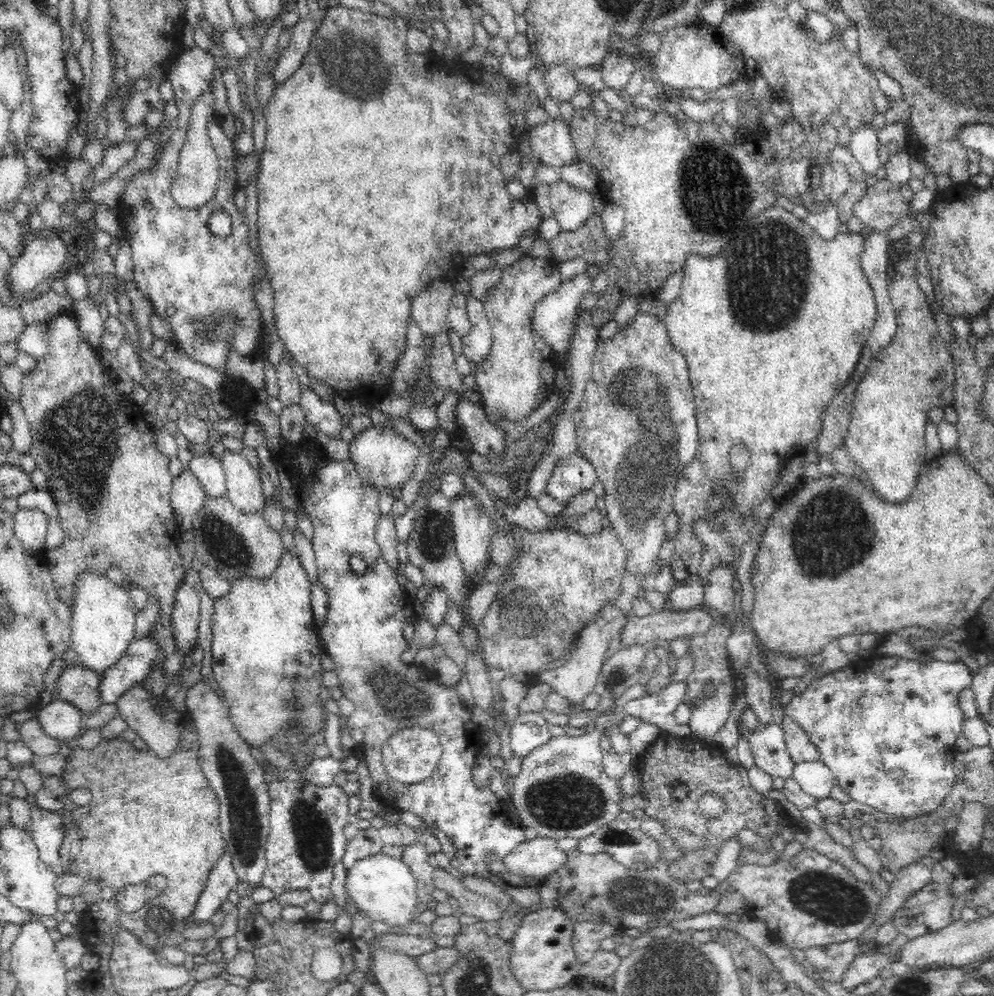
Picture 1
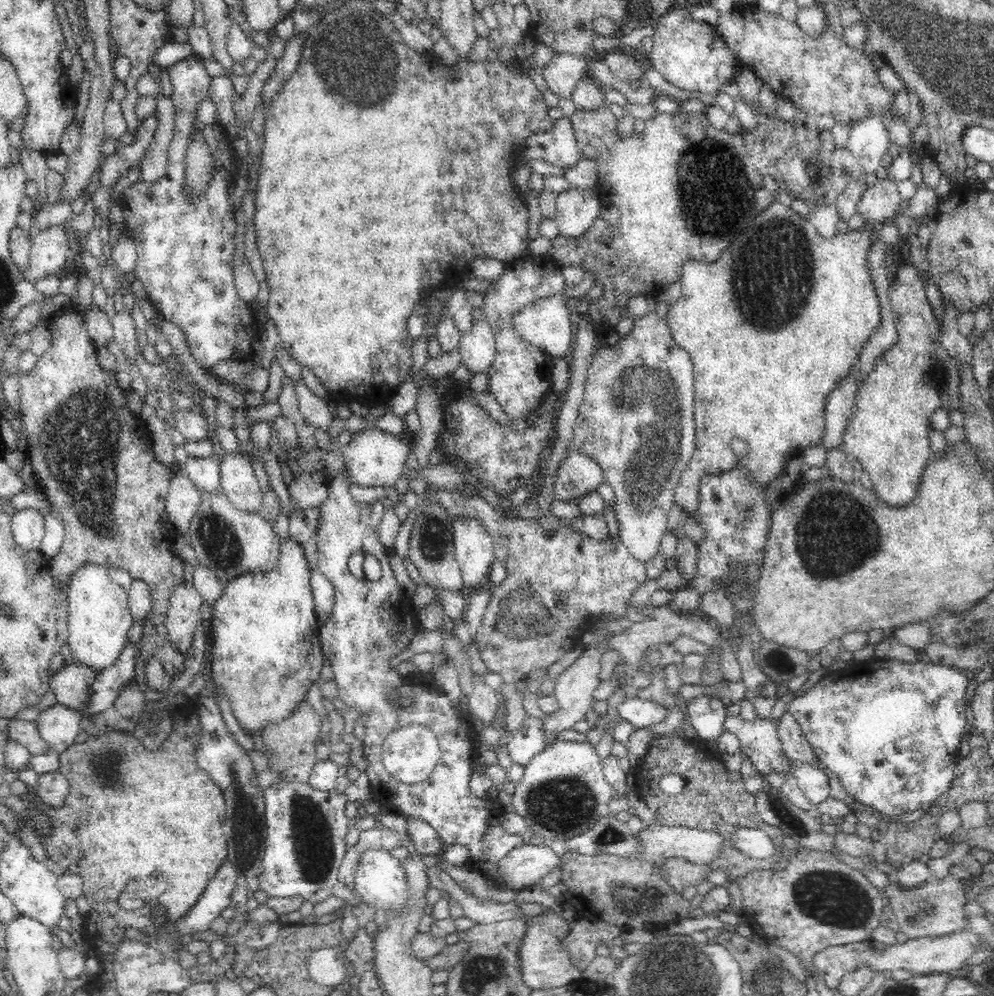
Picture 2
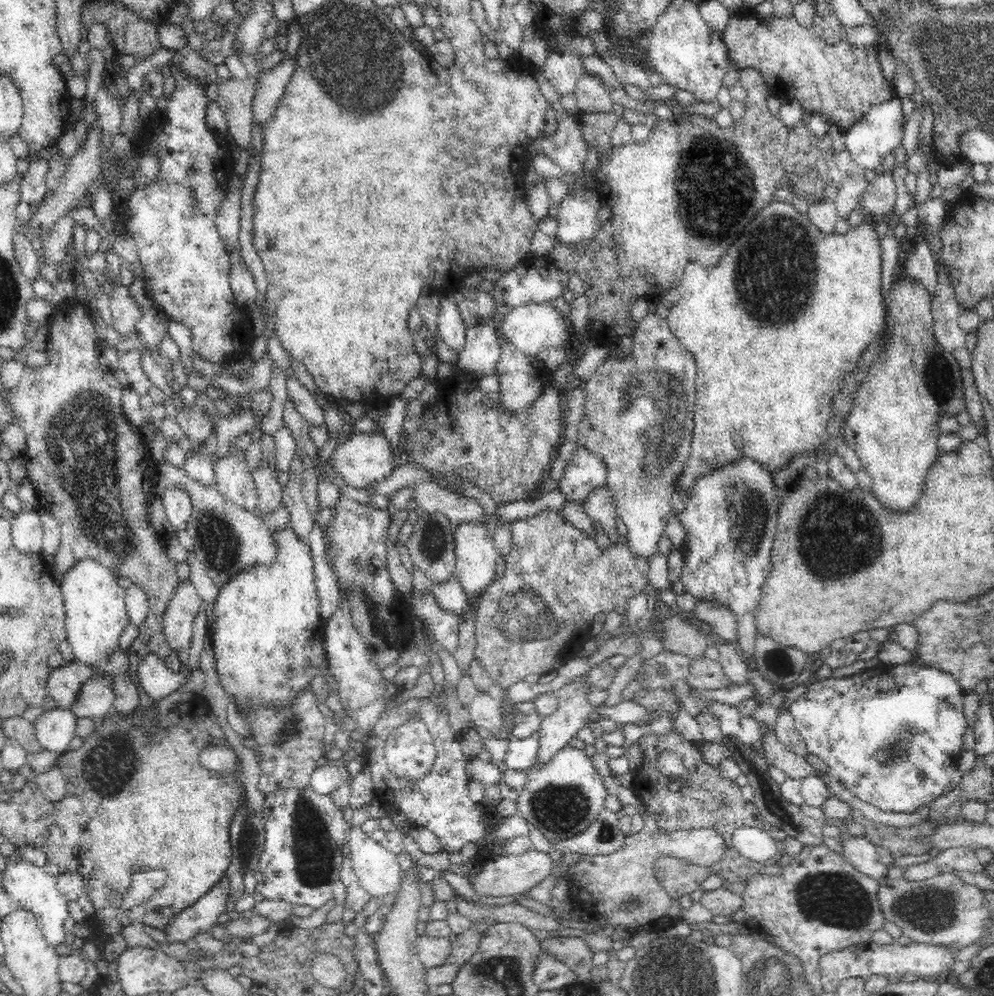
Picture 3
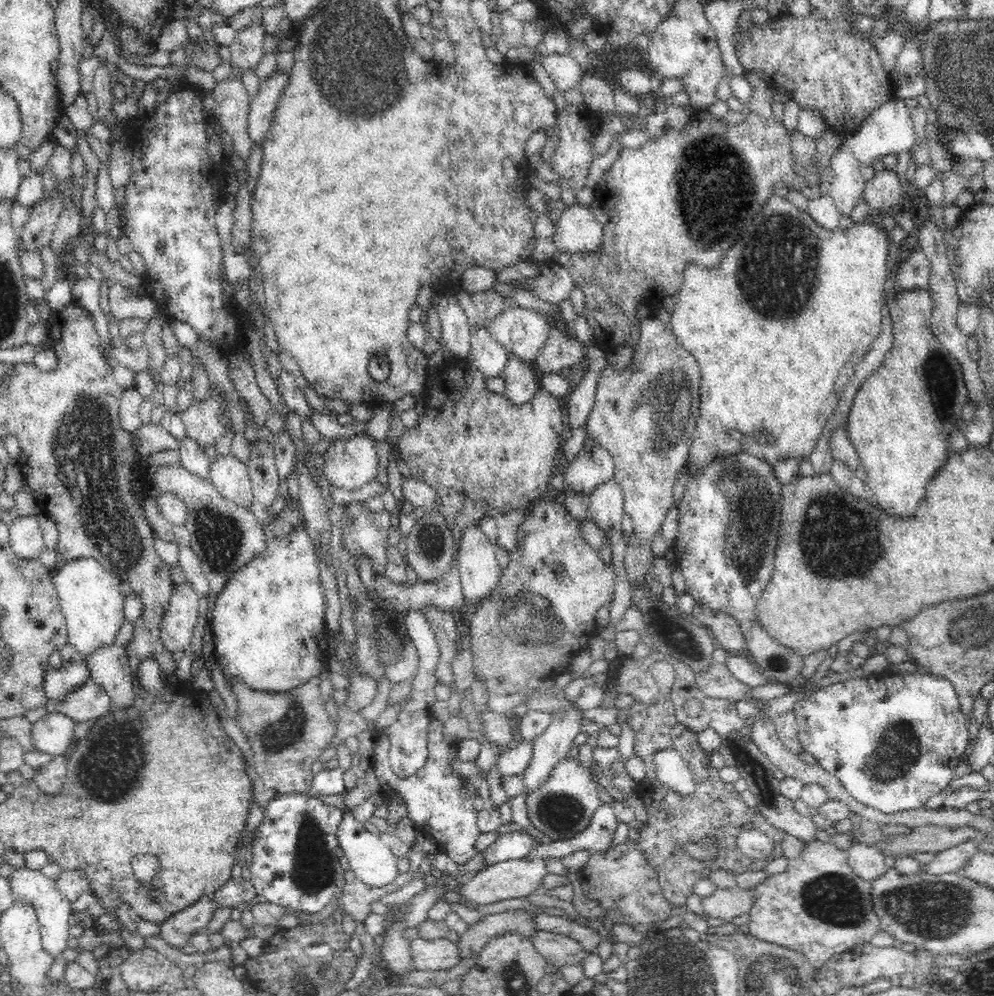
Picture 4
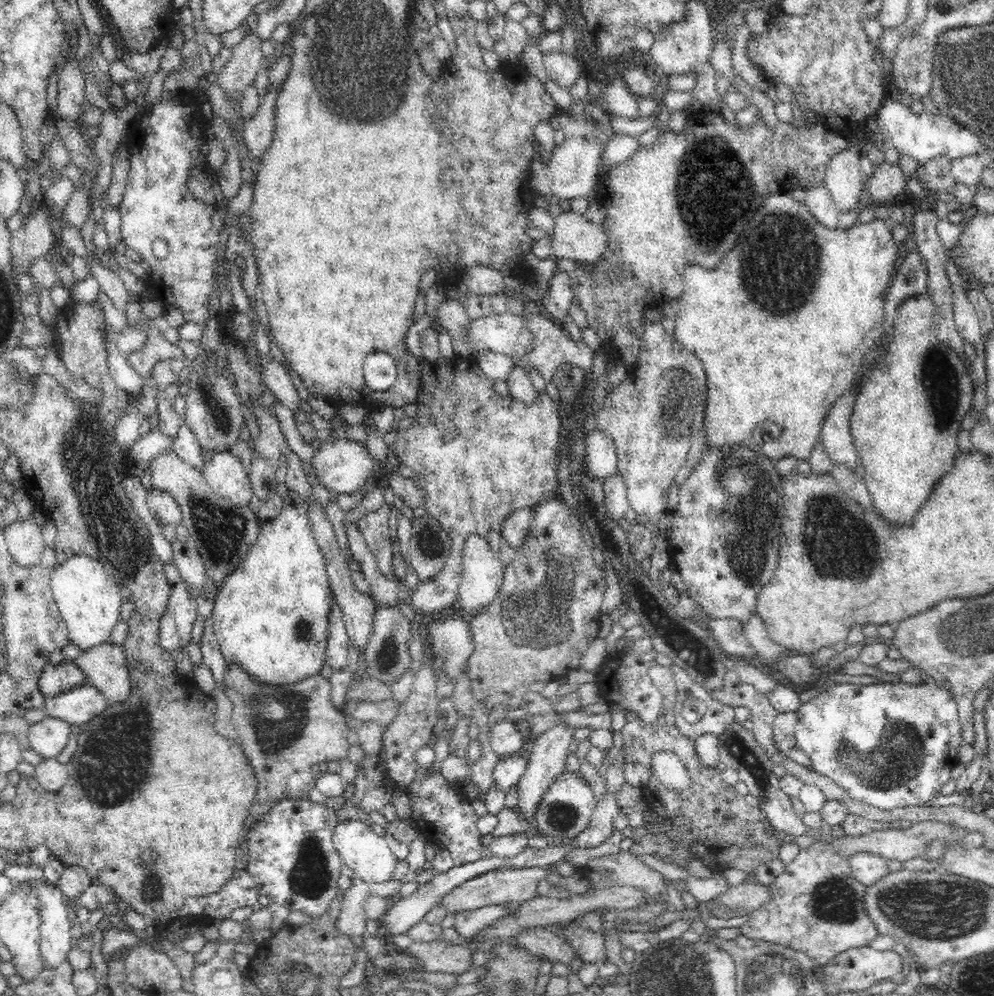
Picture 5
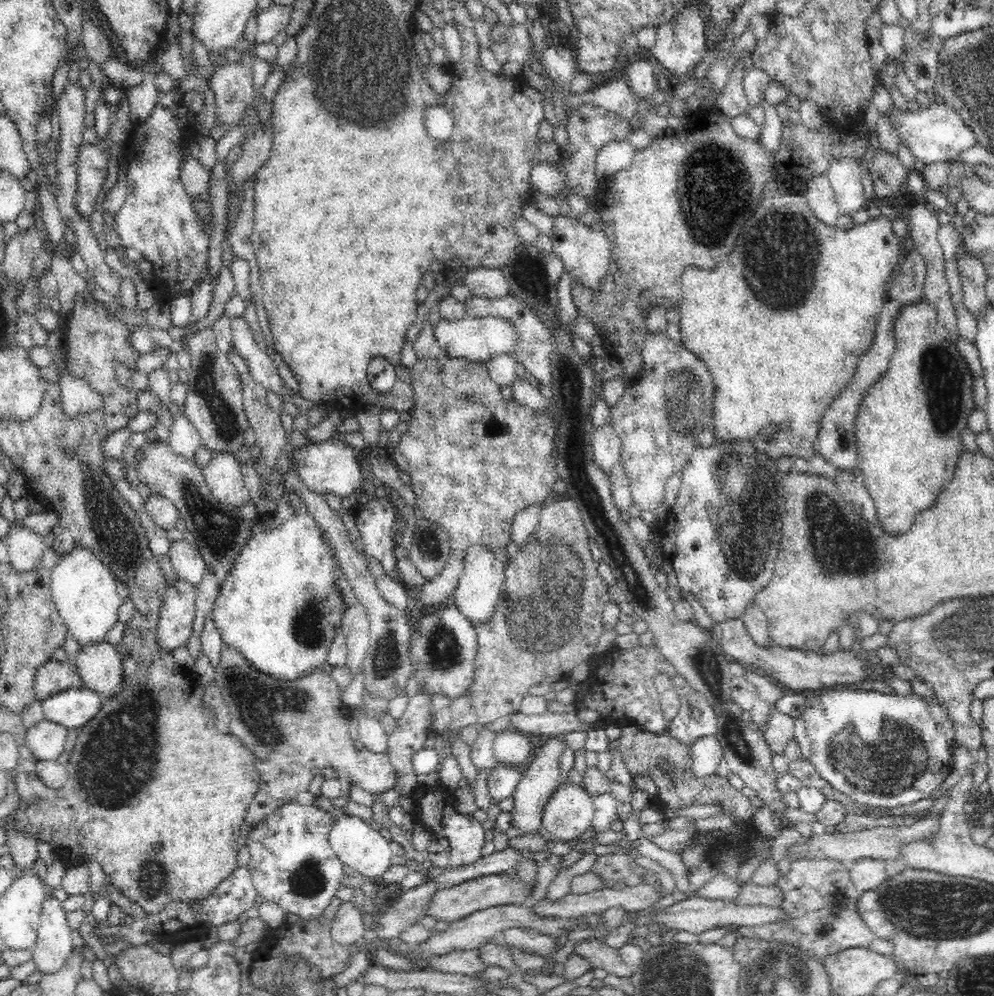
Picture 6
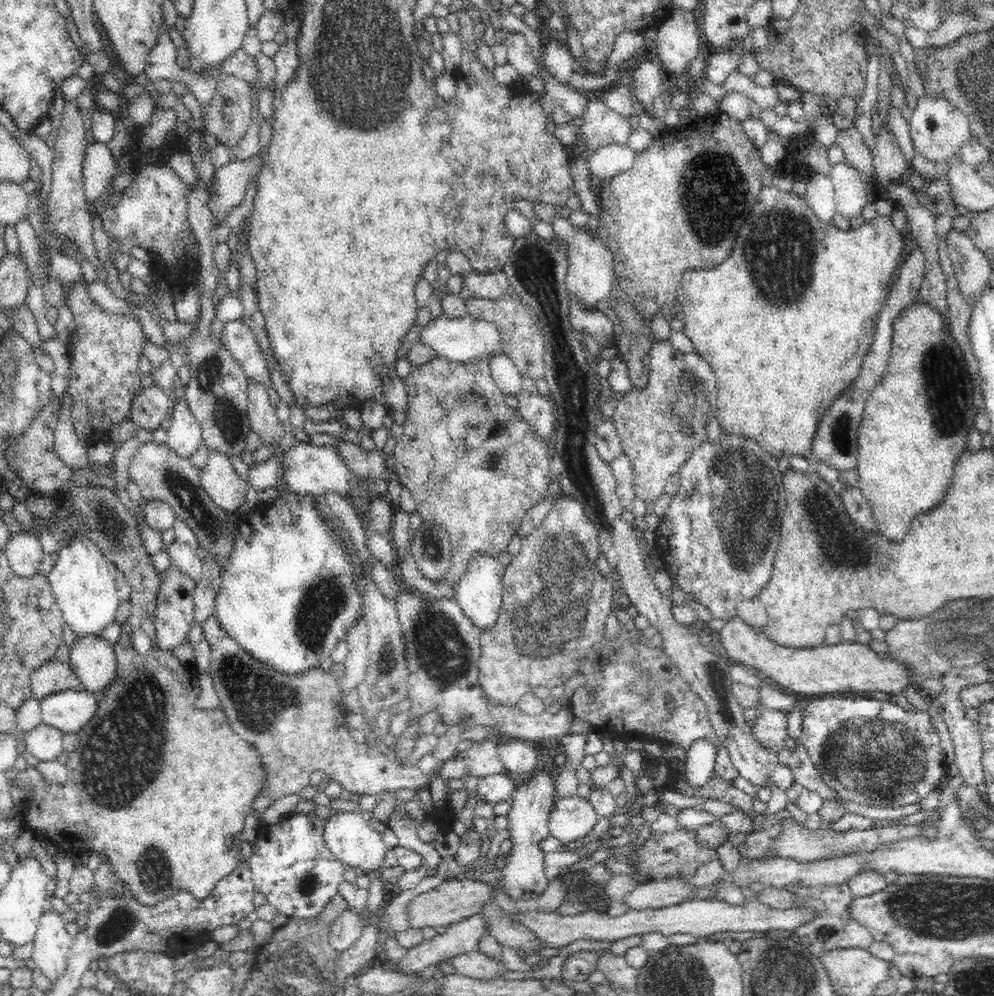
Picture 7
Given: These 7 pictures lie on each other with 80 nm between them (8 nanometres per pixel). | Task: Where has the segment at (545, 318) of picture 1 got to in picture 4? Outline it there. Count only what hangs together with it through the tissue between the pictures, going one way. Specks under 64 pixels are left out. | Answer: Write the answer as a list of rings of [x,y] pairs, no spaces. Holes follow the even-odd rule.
[[[520,306],[508,308],[502,314],[493,316],[488,319],[484,326],[490,333],[490,338],[509,354],[517,356],[521,360],[534,360],[537,350],[545,341],[545,336],[549,333],[549,326],[554,323],[554,320],[549,314],[539,312],[534,309],[524,308]]]

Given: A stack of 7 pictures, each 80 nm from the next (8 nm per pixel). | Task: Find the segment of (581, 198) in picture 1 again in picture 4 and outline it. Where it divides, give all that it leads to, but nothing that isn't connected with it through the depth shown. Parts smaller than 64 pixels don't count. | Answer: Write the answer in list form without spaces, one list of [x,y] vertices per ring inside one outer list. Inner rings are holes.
[[[575,203],[566,206],[559,216],[554,216],[554,241],[555,250],[562,254],[592,254],[597,255],[604,248],[603,225],[595,219],[590,207]]]

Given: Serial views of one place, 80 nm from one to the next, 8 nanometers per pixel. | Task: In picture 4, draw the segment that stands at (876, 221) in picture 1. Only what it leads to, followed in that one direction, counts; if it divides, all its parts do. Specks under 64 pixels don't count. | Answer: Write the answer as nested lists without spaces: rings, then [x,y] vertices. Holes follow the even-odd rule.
[[[896,169],[880,170],[869,181],[865,181],[864,202],[874,214],[897,210],[902,194],[902,182]]]

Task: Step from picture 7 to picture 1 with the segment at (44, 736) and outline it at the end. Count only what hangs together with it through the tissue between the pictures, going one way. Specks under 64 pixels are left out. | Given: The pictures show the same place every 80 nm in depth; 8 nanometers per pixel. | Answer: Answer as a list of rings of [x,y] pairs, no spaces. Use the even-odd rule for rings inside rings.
[[[56,698],[39,709],[37,719],[44,734],[58,743],[58,753],[66,758],[80,732],[81,711]]]

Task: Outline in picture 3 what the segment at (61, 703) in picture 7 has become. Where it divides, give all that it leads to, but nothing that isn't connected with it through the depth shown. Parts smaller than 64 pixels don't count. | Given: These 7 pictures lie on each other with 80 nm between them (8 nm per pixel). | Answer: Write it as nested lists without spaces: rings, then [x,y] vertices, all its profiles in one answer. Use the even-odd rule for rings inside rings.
[[[94,674],[82,685],[69,709],[76,718],[101,721],[113,705],[112,687],[111,680]]]

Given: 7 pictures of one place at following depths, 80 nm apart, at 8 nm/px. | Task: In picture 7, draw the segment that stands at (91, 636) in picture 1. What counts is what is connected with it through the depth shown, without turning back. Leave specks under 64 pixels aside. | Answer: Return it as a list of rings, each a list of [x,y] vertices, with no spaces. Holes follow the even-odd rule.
[[[86,534],[69,538],[55,557],[56,564],[47,579],[62,613],[62,620],[77,637],[91,634],[101,636],[102,630],[114,623],[121,603],[116,593],[111,561]]]

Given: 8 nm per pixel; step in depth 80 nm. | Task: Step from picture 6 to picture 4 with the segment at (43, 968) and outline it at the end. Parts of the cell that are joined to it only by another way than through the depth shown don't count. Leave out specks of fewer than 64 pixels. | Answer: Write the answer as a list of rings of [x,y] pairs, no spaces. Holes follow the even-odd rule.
[[[23,866],[13,871],[8,881],[12,887],[14,900],[28,900],[36,907],[44,953],[53,961],[63,959],[64,952],[67,950],[68,938],[71,937],[68,935],[68,930],[70,930],[68,919],[72,915],[71,901],[56,888],[55,881],[46,878],[41,870],[31,870]]]

